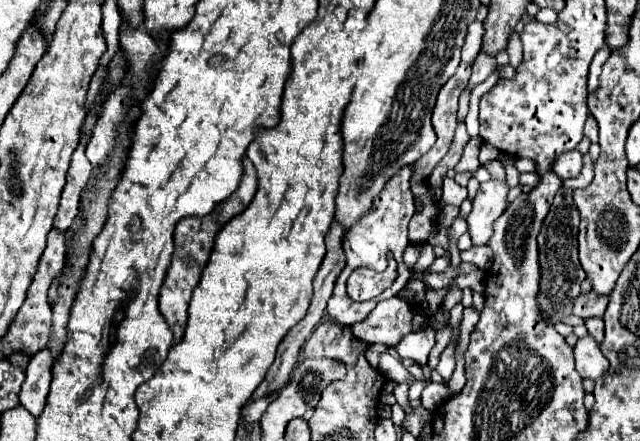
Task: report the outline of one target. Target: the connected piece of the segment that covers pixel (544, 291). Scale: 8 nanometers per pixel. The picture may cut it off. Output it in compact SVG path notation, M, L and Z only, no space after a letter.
M560 188L554 196L548 216L544 218L542 230L538 234L538 250L540 250L540 292L538 292L538 308L546 322L562 322L562 318L572 314L574 300L580 296L580 284L586 278L580 262L578 262L578 224L580 214L572 200L570 188Z

